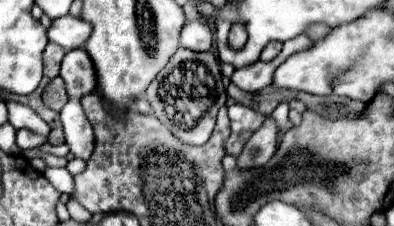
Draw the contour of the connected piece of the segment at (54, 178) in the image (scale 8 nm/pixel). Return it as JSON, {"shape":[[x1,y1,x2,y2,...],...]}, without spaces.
{"shape":[[46,168,44,176,54,184,56,190,60,190,64,194,72,192,72,176,70,176,68,170,64,170,64,168]]}

